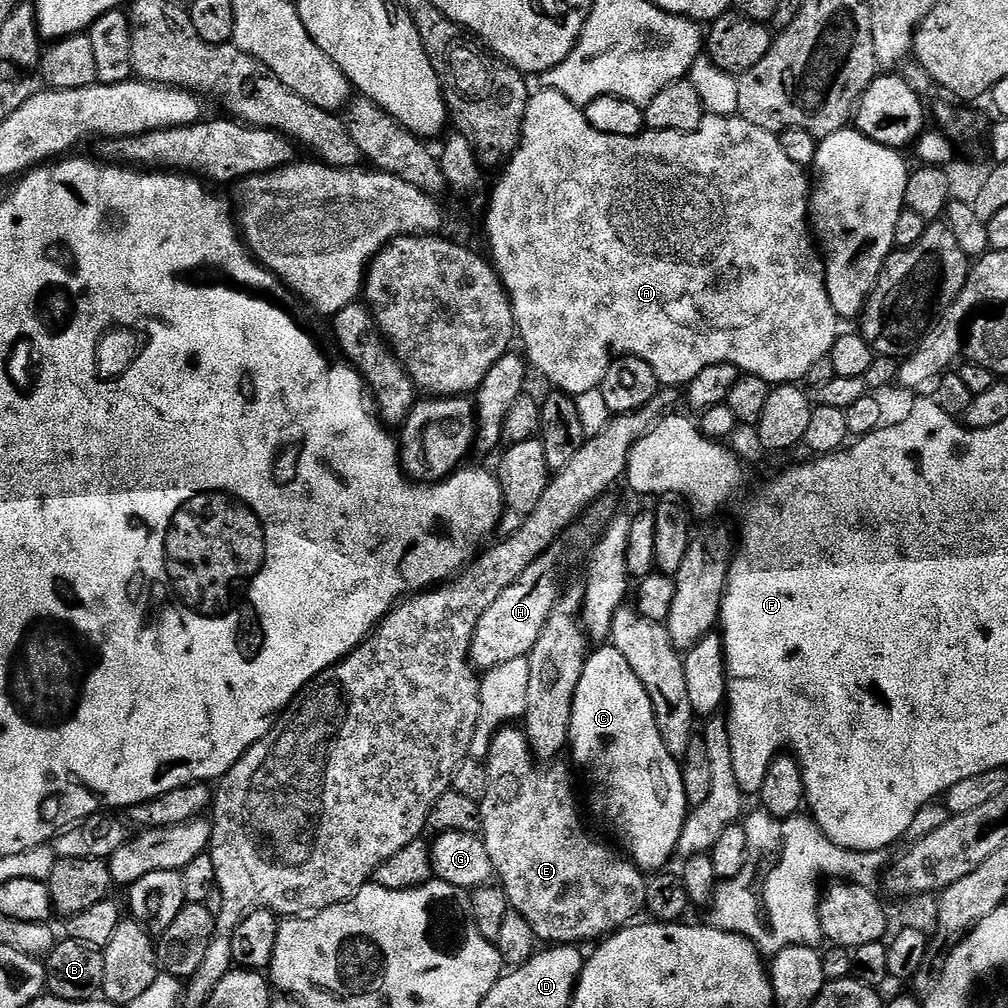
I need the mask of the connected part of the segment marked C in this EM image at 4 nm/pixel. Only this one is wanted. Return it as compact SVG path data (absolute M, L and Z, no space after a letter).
M600 646L600 648L591 653L588 661L584 663L582 670L582 682L578 682L578 694L574 694L574 714L570 718L570 757L571 763L581 768L582 771L588 772L588 784L592 787L592 808L598 815L604 816L606 823L612 827L614 835L620 839L619 847L630 857L633 864L645 874L656 874L668 864L668 859L673 855L677 855L680 847L680 839L682 838L682 830L684 824L688 820L690 805L686 798L686 786L682 786L682 774L680 773L681 761L675 760L670 754L670 750L666 750L666 745L662 743L662 734L658 734L658 722L654 722L654 706L650 702L650 694L646 694L646 686L642 686L642 682L638 682L638 674L634 674L630 662L626 662L626 658L622 658L622 654L618 654L618 650L611 646Z

